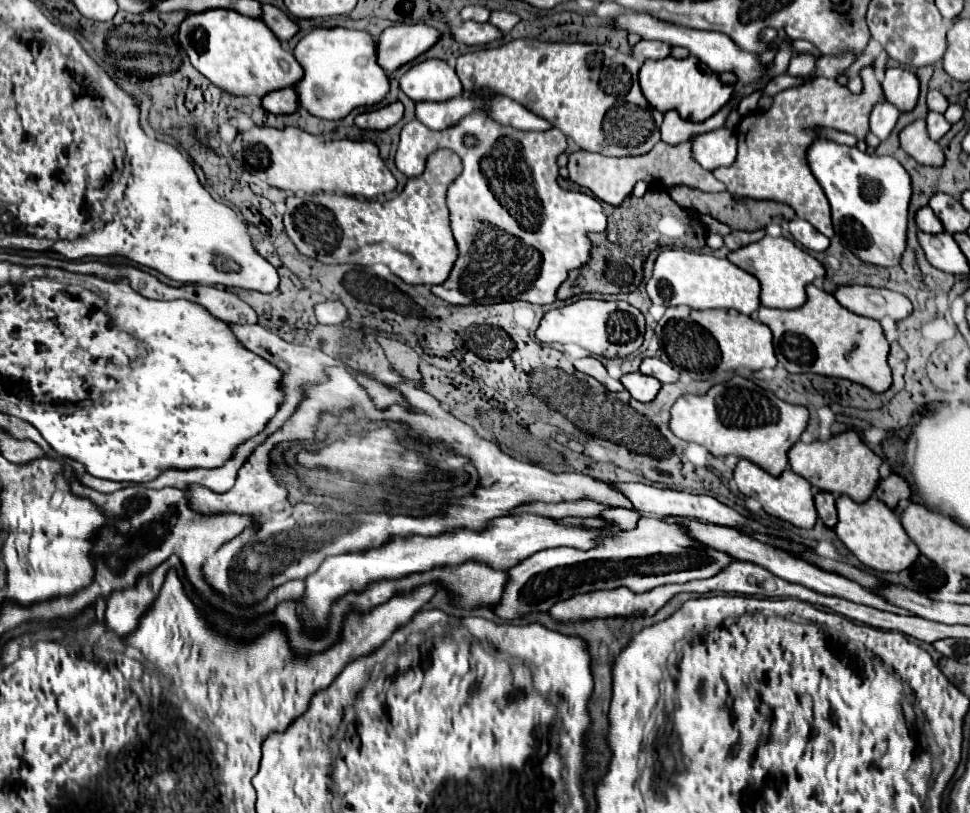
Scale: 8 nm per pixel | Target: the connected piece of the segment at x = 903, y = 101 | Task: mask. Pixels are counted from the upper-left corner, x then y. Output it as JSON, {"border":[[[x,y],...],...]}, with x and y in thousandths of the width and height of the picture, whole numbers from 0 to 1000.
{"border":[[[914,84],[912,98],[908,101],[912,121],[923,128],[929,138],[941,135],[947,118],[947,96],[933,84]]]}

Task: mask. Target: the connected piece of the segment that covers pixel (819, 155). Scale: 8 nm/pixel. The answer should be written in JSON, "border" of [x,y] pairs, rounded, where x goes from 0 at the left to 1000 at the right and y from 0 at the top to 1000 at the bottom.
{"border":[[[857,172],[838,175],[832,197],[855,244],[859,280],[867,300],[892,325],[925,327],[935,305],[935,268],[941,239],[935,209],[919,192],[898,192]]]}

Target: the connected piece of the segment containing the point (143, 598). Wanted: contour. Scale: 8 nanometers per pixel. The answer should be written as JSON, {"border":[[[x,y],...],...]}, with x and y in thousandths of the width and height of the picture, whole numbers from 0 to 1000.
{"border":[[[178,684],[172,691],[168,691],[166,696],[162,696],[162,701],[158,701],[158,706],[152,706],[149,711],[145,711],[145,716],[139,723],[116,731],[116,736],[112,736],[112,740],[110,740],[110,753],[108,753],[110,775],[119,777],[125,787],[133,785],[141,775],[147,755],[162,738],[164,726],[170,716],[170,706],[176,699],[182,701],[182,708],[189,708],[187,691],[182,684]]]}

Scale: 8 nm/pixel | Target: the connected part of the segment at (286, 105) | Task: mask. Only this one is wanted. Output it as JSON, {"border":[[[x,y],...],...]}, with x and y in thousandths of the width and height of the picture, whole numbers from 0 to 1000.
{"border":[[[290,108],[277,113],[269,121],[269,130],[279,140],[300,140],[306,135],[306,113],[304,108]]]}

